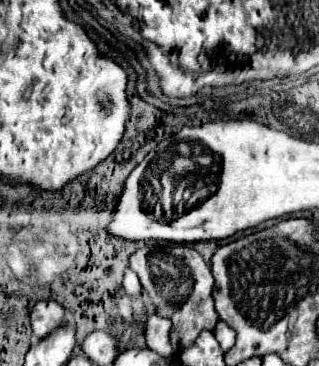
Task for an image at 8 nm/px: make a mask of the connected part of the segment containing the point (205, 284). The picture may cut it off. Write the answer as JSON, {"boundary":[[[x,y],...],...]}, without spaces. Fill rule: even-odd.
{"boundary":[[[142,247],[130,257],[130,269],[138,275],[144,291],[150,295],[158,315],[172,321],[170,339],[173,349],[190,347],[202,331],[214,331],[218,313],[214,309],[214,277],[200,253],[192,247]]]}

